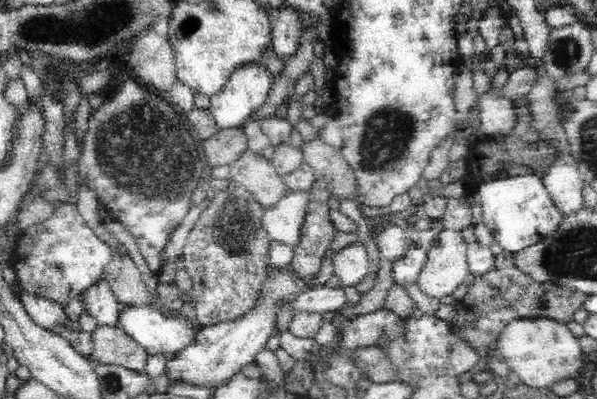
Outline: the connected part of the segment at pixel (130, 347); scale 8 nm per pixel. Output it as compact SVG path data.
M96 326L90 333L96 350L98 364L122 366L124 369L142 372L150 356L120 326Z

